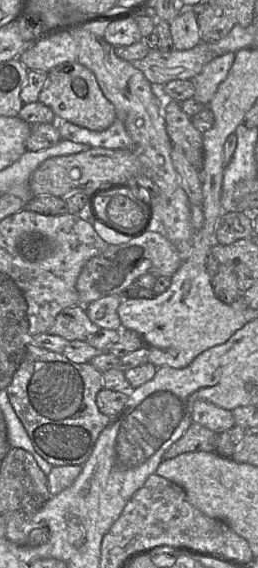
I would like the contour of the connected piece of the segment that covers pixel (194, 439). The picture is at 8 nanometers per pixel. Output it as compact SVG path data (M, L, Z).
M192 422L182 437L164 453L163 460L177 457L187 452L216 452L219 434Z

